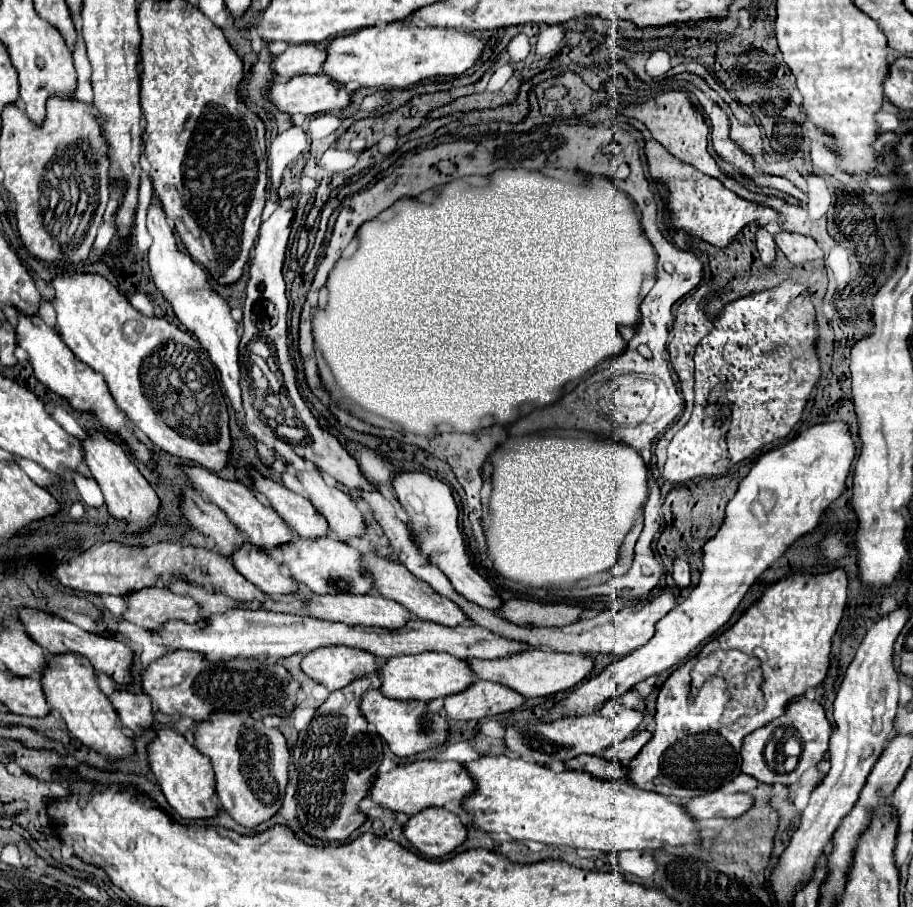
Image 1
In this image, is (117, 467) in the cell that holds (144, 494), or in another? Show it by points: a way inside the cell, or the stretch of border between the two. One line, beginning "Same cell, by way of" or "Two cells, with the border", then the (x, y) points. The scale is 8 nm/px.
Same cell, by way of (133, 484)

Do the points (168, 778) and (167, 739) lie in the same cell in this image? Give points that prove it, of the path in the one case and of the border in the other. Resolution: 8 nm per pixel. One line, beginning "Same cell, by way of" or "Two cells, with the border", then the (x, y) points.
Same cell, by way of (173, 777)

